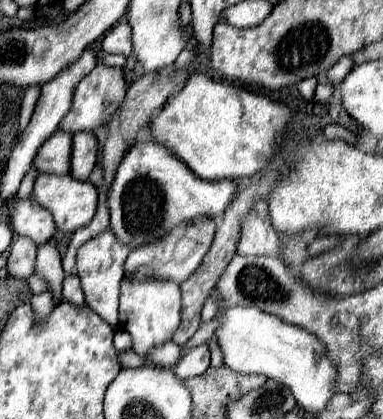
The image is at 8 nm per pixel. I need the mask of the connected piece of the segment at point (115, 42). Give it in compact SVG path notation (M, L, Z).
M119 22L113 30L109 30L103 38L103 50L107 54L133 54L133 40L131 40L131 26L127 22Z

